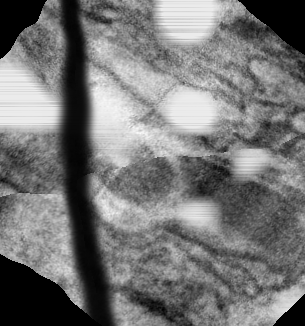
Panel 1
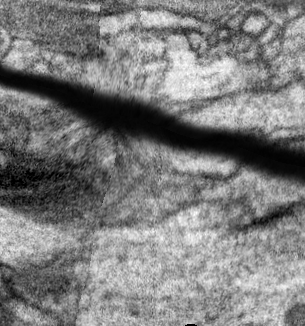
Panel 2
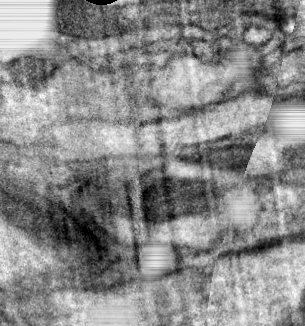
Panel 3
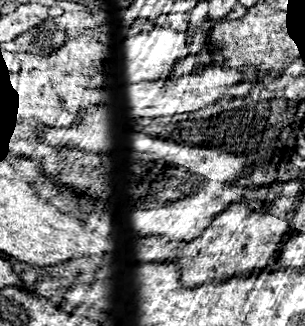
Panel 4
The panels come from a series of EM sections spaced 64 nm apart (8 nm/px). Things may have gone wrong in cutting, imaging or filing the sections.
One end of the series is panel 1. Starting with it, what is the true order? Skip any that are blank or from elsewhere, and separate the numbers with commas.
1, 4, 3, 2

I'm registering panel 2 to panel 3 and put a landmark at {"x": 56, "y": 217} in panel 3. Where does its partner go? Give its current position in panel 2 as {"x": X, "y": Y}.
{"x": 66, "y": 190}

